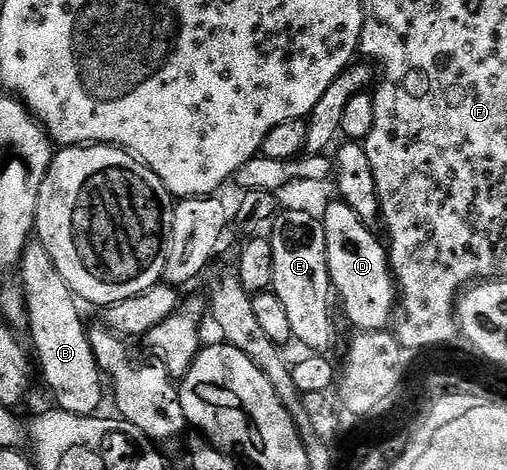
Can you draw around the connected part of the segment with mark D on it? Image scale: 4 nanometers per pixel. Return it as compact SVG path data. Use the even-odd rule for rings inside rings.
M333 202L325 212L322 212L322 219L324 221L324 229L326 230L326 258L328 259L328 269L330 270L330 278L332 279L332 287L335 295L338 297L338 304L344 307L344 316L353 324L353 329L362 332L383 332L392 323L392 309L398 300L398 293L396 291L396 281L392 278L392 270L388 266L388 249L385 241L379 235L375 236L373 229L369 225L362 222L362 218L358 218L358 214L354 214L354 210L350 210L350 206Z

